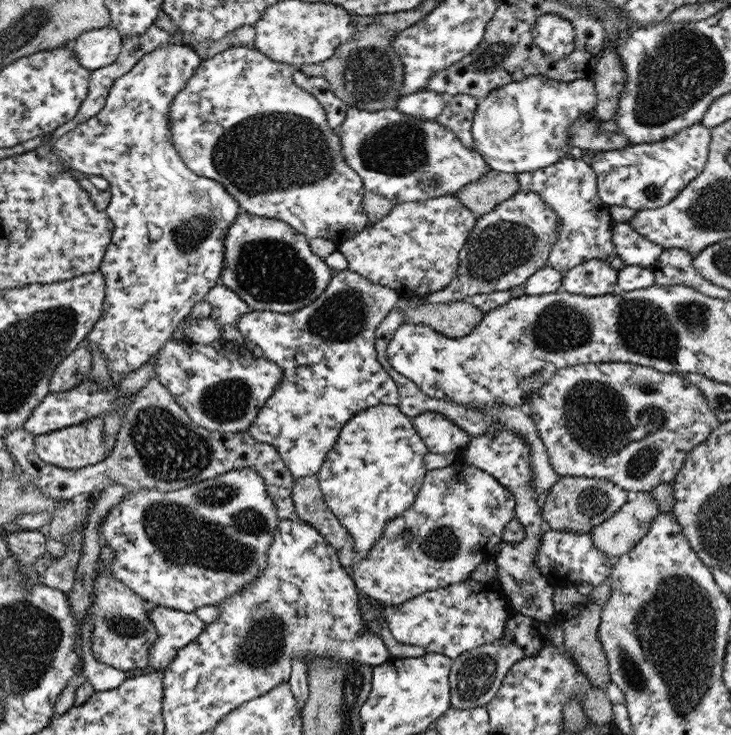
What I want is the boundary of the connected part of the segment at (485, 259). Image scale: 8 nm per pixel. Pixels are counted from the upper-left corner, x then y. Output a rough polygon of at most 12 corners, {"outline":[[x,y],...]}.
{"outline":[[519,191],[477,218],[445,290],[510,291],[546,266],[556,214]]}

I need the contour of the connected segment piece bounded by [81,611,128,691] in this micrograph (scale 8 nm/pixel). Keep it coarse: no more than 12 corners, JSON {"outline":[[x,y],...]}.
{"outline":[[90,613],[82,618],[87,682],[95,691],[114,690],[127,672],[97,662],[90,650]]}

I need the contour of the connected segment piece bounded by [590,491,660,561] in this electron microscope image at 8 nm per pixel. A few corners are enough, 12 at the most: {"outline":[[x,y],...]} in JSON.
{"outline":[[651,491],[637,492],[591,530],[615,561],[644,538],[658,513]]}

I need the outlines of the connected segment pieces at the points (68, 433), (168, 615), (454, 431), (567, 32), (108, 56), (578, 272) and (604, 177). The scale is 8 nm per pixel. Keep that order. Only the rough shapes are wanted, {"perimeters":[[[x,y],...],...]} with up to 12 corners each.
{"perimeters":[[[102,417],[34,437],[39,460],[70,470],[102,463]],[[158,605],[148,660],[163,672],[207,625],[195,613]],[[439,412],[412,424],[428,453],[461,453],[468,432]],[[544,14],[532,26],[536,46],[554,58],[576,48],[574,25]],[[108,26],[64,46],[94,72],[118,59],[122,35]],[[588,260],[563,273],[560,291],[582,296],[620,292],[618,271]],[[702,123],[590,160],[608,206],[661,208],[702,173]]]}

